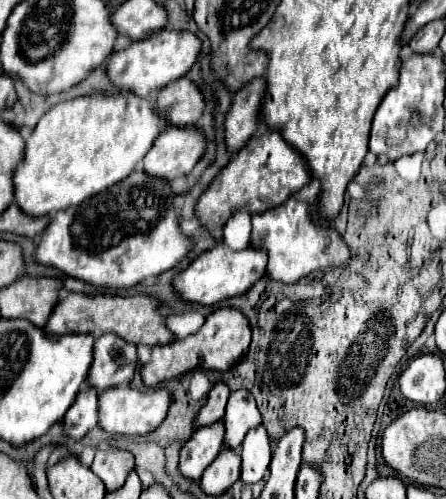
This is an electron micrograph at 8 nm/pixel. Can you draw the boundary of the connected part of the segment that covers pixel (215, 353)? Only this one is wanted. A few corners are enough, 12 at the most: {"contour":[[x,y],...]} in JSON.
{"contour":[[218,309],[198,333],[154,347],[144,387],[196,367],[224,373],[252,335],[238,309]]}

